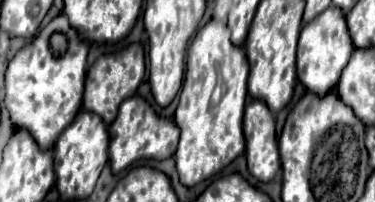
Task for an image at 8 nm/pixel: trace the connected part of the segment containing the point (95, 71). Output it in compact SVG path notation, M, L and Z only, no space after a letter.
M132 43L128 49L124 49L124 53L120 57L106 57L102 55L100 59L94 61L94 65L88 69L88 75L86 75L86 89L84 89L84 109L100 115L104 119L106 125L110 125L114 119L116 119L116 113L118 113L118 107L120 103L134 95L142 77L144 77L144 49L140 43Z

